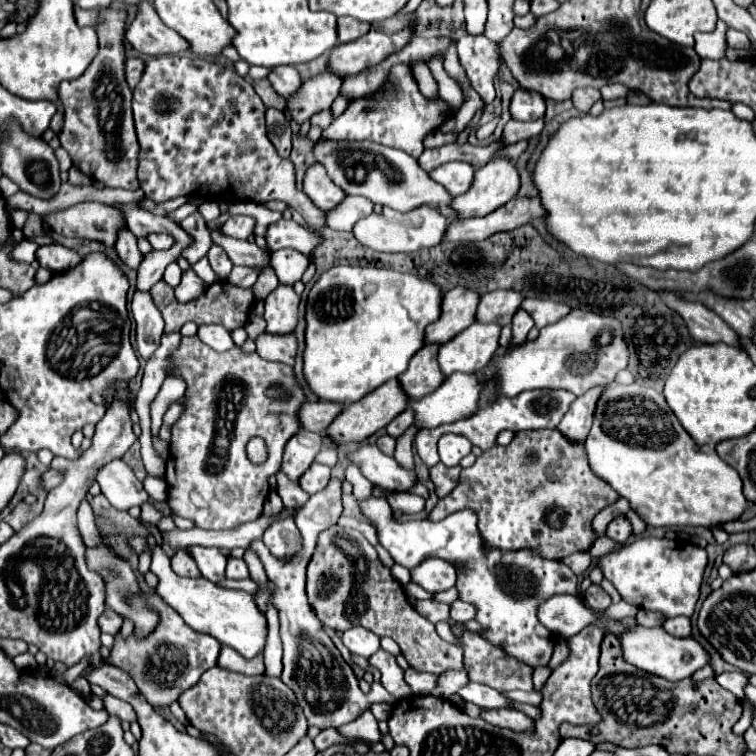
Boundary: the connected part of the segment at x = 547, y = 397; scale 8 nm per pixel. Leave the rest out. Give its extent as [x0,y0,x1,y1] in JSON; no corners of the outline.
[416,381,576,467]

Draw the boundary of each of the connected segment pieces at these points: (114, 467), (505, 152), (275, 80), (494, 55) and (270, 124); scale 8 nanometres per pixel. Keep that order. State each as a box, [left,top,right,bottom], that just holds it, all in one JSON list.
[[96,459,148,511],[495,140,528,162],[268,65,302,99],[458,35,500,103],[266,107,292,157]]

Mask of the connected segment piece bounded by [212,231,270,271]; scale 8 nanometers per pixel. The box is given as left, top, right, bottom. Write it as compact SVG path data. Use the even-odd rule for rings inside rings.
M212 231L212 239L216 245L220 245L228 253L228 257L234 265L254 267L258 271L264 271L266 267L270 267L270 251L260 249L256 243L226 237L220 231Z

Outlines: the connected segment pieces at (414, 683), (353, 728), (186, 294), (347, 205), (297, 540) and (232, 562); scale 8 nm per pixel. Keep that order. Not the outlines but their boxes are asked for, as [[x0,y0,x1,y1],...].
[[404,667,436,697],[338,709,380,741],[176,271,206,303],[326,195,374,231],[264,519,302,557],[226,559,248,579]]

